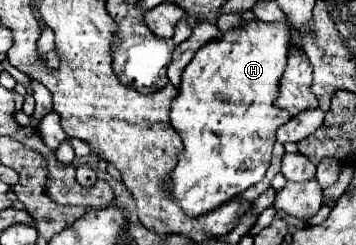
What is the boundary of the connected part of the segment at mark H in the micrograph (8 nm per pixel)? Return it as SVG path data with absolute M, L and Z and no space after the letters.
M247 22L243 28L225 32L221 40L213 40L199 48L195 58L187 64L179 94L169 112L171 126L185 146L185 150L177 156L177 166L171 170L169 194L187 216L203 216L263 180L271 162L275 132L291 118L287 112L275 108L279 80L287 64L287 52L289 28L285 24Z

